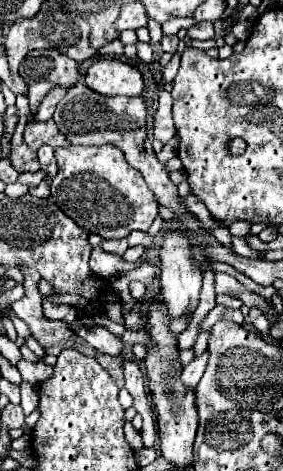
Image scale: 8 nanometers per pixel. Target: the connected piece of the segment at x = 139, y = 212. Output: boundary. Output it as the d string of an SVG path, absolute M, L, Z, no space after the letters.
M68 146L58 148L58 174L50 184L50 196L58 208L66 212L76 224L80 224L86 232L100 234L102 238L124 238L132 230L148 230L154 218L158 216L158 202L150 188L146 186L142 174L124 160L124 154L116 146Z

